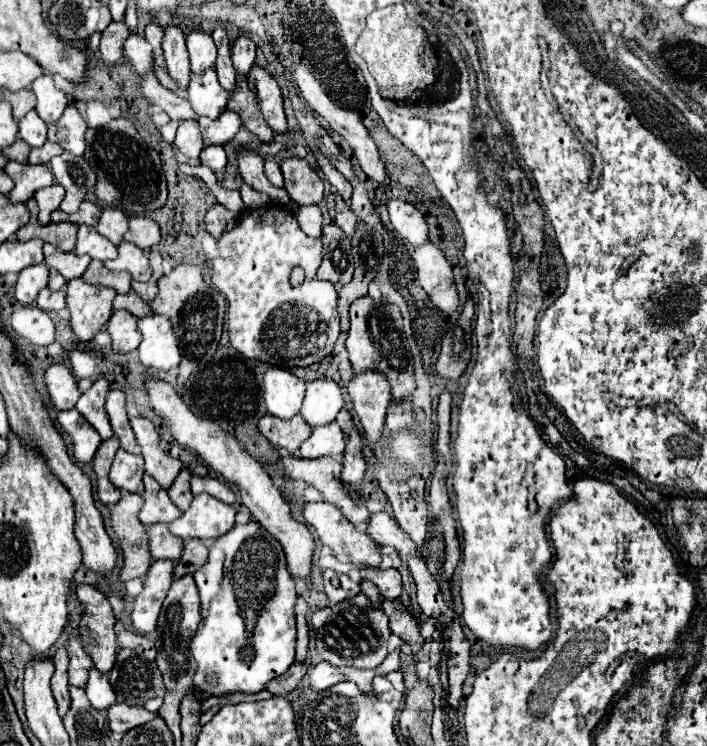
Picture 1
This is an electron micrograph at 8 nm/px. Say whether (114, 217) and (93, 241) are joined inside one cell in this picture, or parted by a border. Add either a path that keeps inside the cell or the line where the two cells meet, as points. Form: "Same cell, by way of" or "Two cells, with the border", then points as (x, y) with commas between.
Two cells, with the border (96, 228), (96, 231), (98, 231), (100, 235), (103, 235), (106, 239), (109, 239), (115, 246), (117, 246)

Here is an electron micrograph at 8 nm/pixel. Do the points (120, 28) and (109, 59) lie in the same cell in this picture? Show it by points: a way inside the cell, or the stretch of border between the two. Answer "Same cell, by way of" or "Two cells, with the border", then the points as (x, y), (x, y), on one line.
Same cell, by way of (113, 44)

